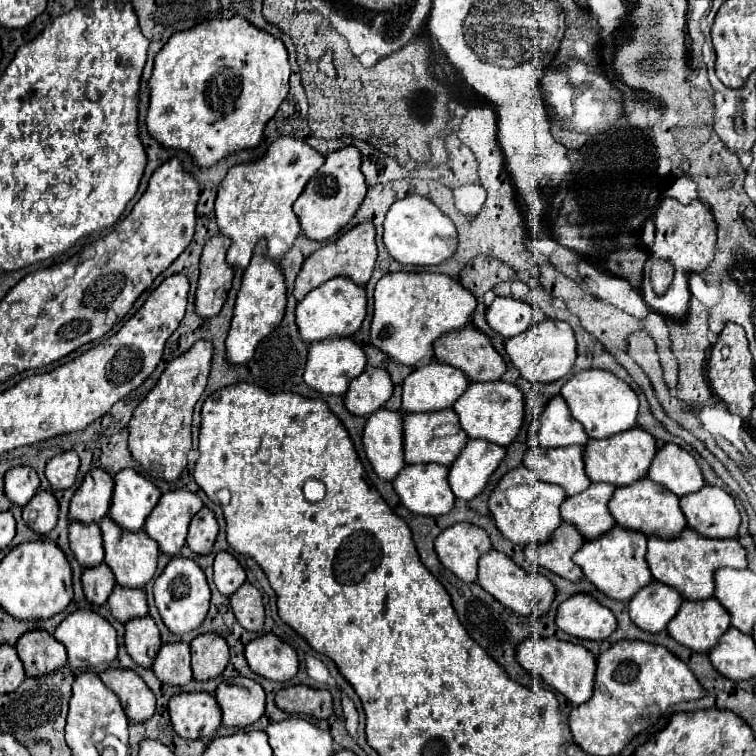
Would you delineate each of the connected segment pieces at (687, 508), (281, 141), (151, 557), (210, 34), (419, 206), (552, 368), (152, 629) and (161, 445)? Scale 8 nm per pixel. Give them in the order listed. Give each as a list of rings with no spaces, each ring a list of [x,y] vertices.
[[[705,485],[695,493],[683,495],[679,499],[687,525],[701,533],[717,539],[737,537],[741,523],[735,499],[715,485]]]
[[[281,135],[275,141],[271,141],[271,145],[267,147],[267,153],[261,159],[233,165],[227,171],[225,179],[221,181],[221,185],[217,189],[215,215],[217,215],[219,231],[223,235],[231,237],[231,247],[227,251],[227,261],[233,267],[243,267],[245,269],[249,265],[251,255],[253,255],[253,247],[257,245],[257,241],[261,237],[265,237],[267,243],[269,243],[269,257],[271,259],[281,259],[289,251],[289,247],[293,245],[293,241],[301,233],[299,223],[297,223],[295,213],[293,213],[293,203],[295,203],[297,195],[303,193],[303,187],[307,185],[311,175],[315,175],[317,167],[323,165],[323,159],[325,157],[317,149],[307,145],[303,139],[295,139],[293,135]]]
[[[105,515],[99,521],[99,527],[103,531],[103,545],[105,545],[105,563],[111,567],[111,571],[115,573],[115,581],[123,587],[135,587],[135,589],[143,589],[147,581],[153,579],[155,569],[157,569],[157,543],[143,531],[123,531],[121,527],[117,527],[115,521],[111,521],[109,515]]]
[[[235,15],[231,19],[203,21],[191,29],[171,35],[171,39],[155,57],[155,69],[149,81],[149,133],[163,147],[183,149],[191,153],[193,161],[199,167],[211,167],[225,155],[237,149],[255,147],[261,141],[267,121],[275,115],[275,111],[289,93],[289,75],[291,65],[281,39],[257,29],[241,15]]]
[[[409,195],[397,201],[385,217],[383,241],[393,259],[403,265],[439,265],[447,261],[457,249],[457,229],[441,209],[421,195]]]
[[[541,319],[527,327],[527,331],[505,339],[505,351],[513,363],[513,367],[519,369],[519,373],[529,381],[541,381],[551,383],[567,375],[575,363],[575,335],[569,323],[559,319]]]
[[[135,617],[125,623],[125,647],[135,663],[143,667],[151,667],[155,661],[155,653],[161,647],[161,637],[155,621],[145,617]]]
[[[197,341],[187,353],[175,357],[163,375],[159,377],[157,385],[149,391],[149,395],[135,407],[131,423],[129,423],[129,451],[131,455],[143,465],[143,469],[153,477],[153,479],[165,479],[165,481],[175,481],[181,471],[187,467],[187,455],[191,451],[191,419],[193,419],[193,407],[199,401],[199,397],[205,391],[209,369],[211,369],[211,359],[213,359],[213,343],[211,341]]]

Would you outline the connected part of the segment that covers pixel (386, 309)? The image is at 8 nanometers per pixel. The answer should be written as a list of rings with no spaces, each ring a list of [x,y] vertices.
[[[387,273],[375,287],[375,313],[371,323],[371,343],[383,353],[391,355],[403,365],[415,367],[417,361],[433,357],[431,343],[455,329],[463,329],[471,323],[475,311],[475,297],[453,277],[443,273]]]

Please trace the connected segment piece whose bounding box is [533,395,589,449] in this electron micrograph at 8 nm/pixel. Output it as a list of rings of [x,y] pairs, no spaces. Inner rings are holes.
[[[555,395],[545,405],[543,413],[539,415],[539,425],[533,435],[533,441],[541,447],[565,447],[565,445],[585,445],[589,441],[587,433],[583,431],[583,425],[575,419],[571,419],[571,413],[567,411],[567,403],[561,395]]]

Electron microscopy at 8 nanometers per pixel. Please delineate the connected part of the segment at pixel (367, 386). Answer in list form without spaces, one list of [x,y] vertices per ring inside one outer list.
[[[369,367],[349,383],[345,407],[353,415],[371,415],[387,403],[393,393],[393,381],[385,369]]]

